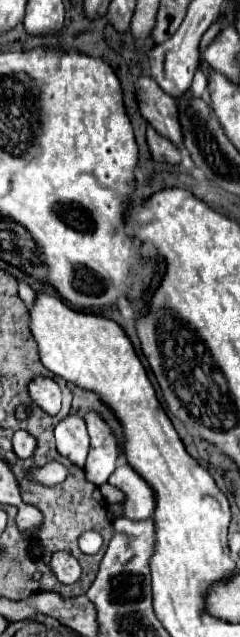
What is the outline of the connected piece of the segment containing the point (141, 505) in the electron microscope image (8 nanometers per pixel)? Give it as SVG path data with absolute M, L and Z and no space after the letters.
M121 461L121 465L109 477L109 483L119 487L127 495L127 501L123 503L125 517L129 519L153 517L157 505L155 491L137 471L133 471L133 467L127 461Z

